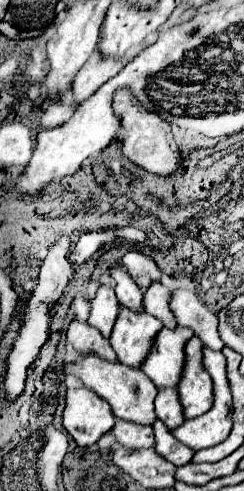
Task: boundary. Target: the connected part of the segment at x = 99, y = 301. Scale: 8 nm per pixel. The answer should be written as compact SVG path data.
M101 286L91 304L93 304L93 308L91 308L91 316L89 316L87 324L97 328L103 334L103 338L109 338L111 328L119 314L119 300L117 300L113 288Z

